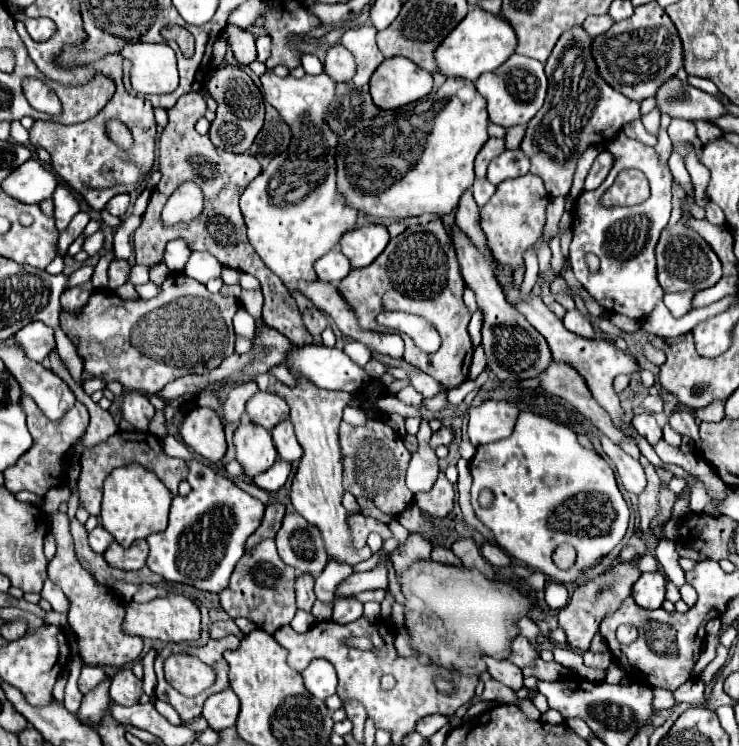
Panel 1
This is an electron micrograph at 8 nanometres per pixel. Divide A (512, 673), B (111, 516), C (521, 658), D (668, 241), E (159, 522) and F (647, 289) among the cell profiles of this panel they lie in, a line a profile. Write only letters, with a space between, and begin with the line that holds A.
A
B E
C
D
F

